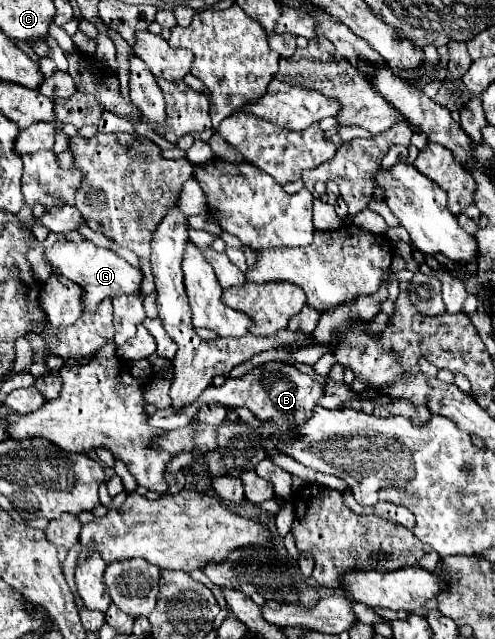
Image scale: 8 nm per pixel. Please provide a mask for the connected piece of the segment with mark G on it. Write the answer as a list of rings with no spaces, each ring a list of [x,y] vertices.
[[[63,241],[63,243],[57,243],[51,251],[45,253],[45,259],[57,269],[57,275],[73,279],[75,283],[79,283],[85,289],[83,311],[95,311],[97,305],[105,297],[131,295],[131,293],[137,293],[141,289],[141,281],[143,281],[141,269],[129,265],[125,259],[121,259],[119,255],[115,255],[109,249],[95,247],[91,241],[79,241],[79,243]]]

